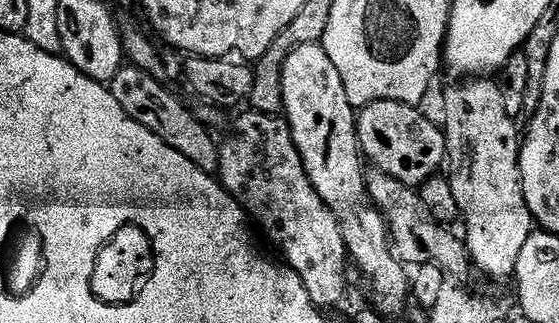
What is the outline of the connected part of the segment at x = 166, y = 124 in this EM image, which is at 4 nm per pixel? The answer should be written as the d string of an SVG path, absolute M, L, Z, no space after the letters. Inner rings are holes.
M130 64L124 65L123 69L117 72L117 76L113 76L113 80L109 84L111 95L115 97L117 104L121 104L121 108L125 108L125 112L129 116L133 116L133 120L137 120L137 124L149 128L149 132L153 132L153 136L165 140L165 144L169 144L169 148L181 152L181 156L185 156L190 162L197 164L197 168L214 175L219 168L219 146L211 139L212 131L203 123L198 122L194 113L190 109L186 110L166 90L167 88L164 83L158 82L144 70L138 70L136 66Z

